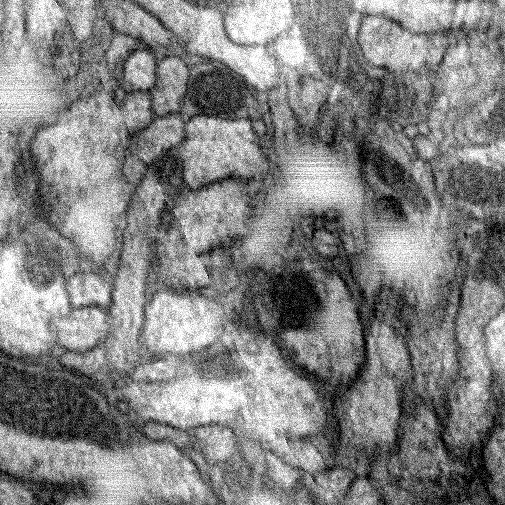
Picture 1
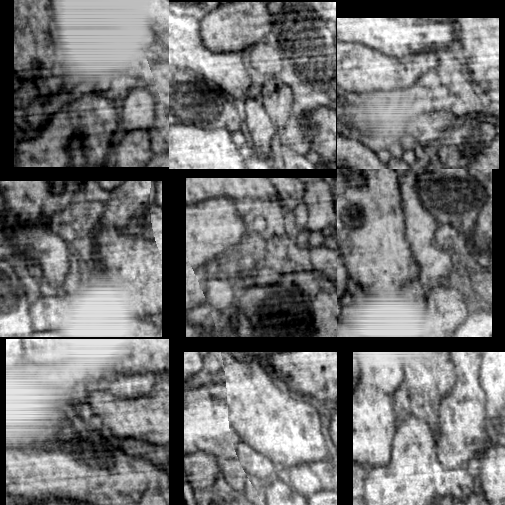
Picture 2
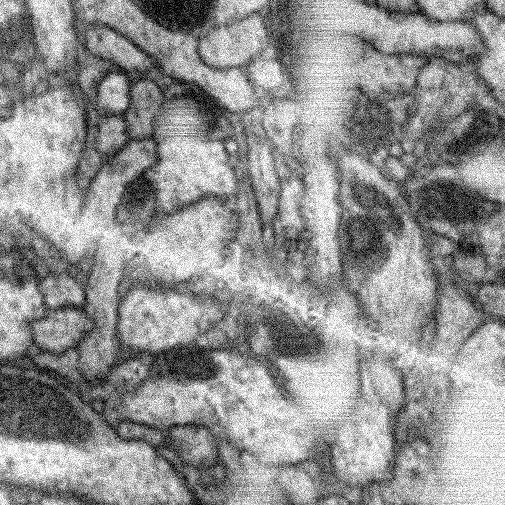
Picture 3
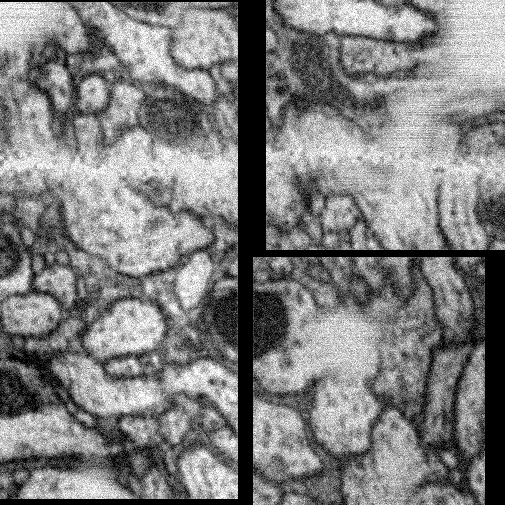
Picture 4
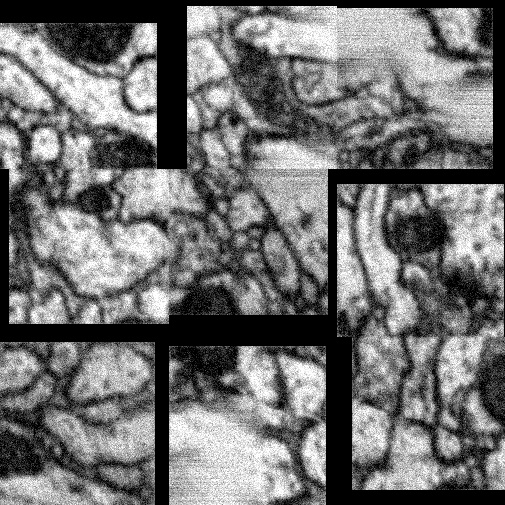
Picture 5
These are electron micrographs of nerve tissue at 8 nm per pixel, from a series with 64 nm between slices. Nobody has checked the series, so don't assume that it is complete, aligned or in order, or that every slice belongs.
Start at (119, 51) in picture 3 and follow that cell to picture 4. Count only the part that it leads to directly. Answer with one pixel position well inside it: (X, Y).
(57, 19)

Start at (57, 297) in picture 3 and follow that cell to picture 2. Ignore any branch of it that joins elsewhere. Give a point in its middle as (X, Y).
(46, 314)

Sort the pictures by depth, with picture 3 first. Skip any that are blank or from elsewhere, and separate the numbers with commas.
3, 1, 2, 5, 4

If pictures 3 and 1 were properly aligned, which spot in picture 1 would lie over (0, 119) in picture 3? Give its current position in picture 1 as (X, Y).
(43, 125)

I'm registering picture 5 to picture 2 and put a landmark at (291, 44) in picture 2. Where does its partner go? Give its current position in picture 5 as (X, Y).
(247, 82)

